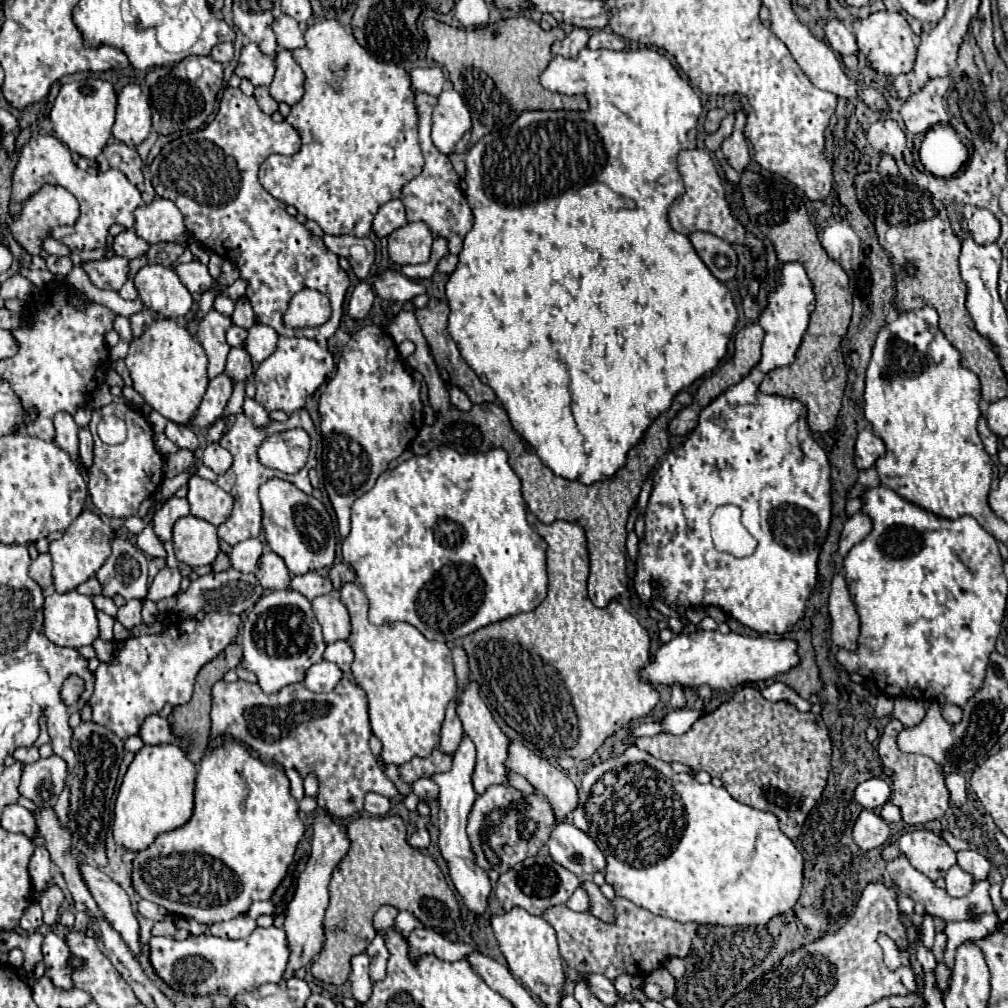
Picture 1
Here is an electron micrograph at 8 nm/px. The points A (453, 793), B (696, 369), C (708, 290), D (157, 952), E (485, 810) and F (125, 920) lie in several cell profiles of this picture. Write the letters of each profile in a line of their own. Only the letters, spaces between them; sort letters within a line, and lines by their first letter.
A
B C
D
E
F

